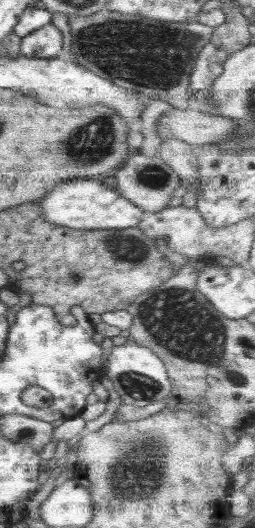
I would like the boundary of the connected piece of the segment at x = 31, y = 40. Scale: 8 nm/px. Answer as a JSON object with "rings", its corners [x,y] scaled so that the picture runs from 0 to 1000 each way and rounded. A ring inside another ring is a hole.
{"rings":[[[208,45],[176,47],[78,80],[78,104],[137,110],[216,110],[243,97],[243,63]]]}

